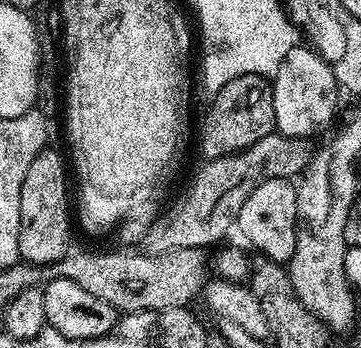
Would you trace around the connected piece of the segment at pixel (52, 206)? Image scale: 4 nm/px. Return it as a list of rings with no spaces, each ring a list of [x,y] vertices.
[[[51,146],[33,158],[29,174],[25,174],[25,186],[21,186],[21,244],[20,261],[46,266],[63,259],[69,251],[71,240],[71,216],[67,213],[67,172],[63,169],[65,156],[54,152]]]

